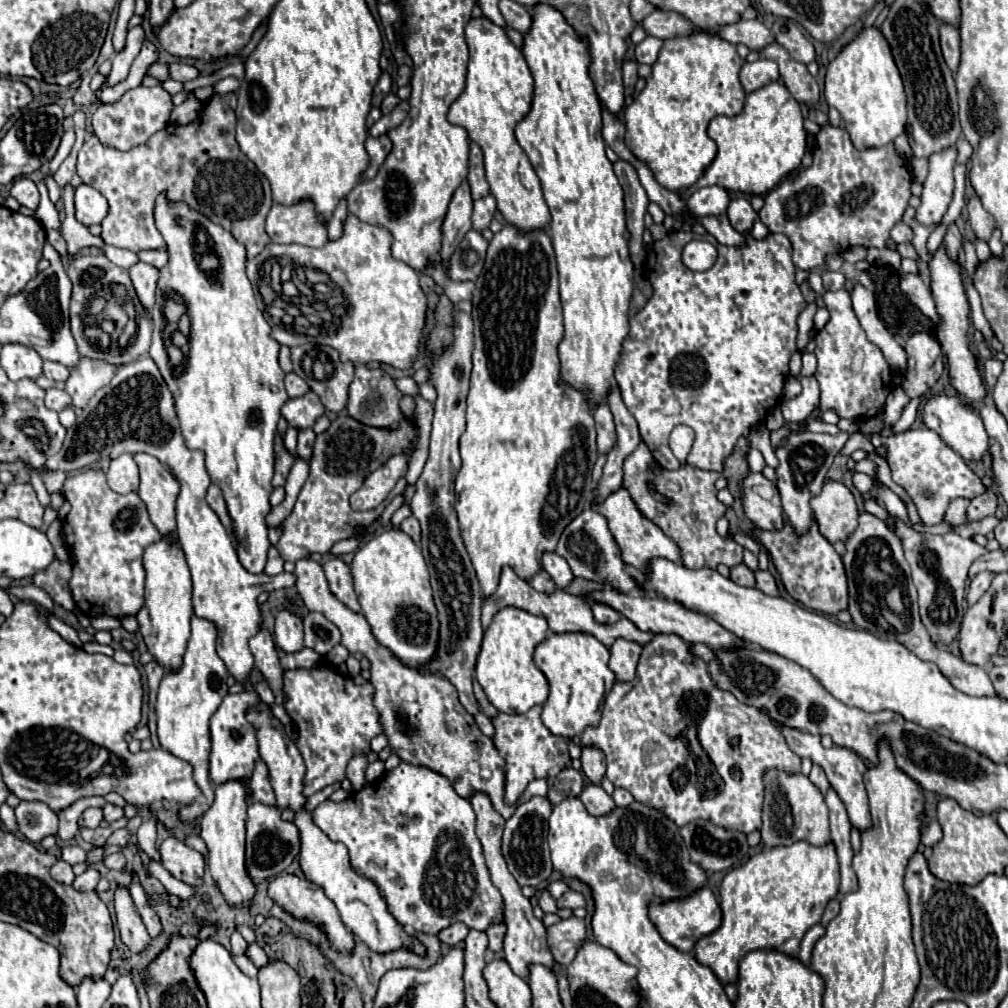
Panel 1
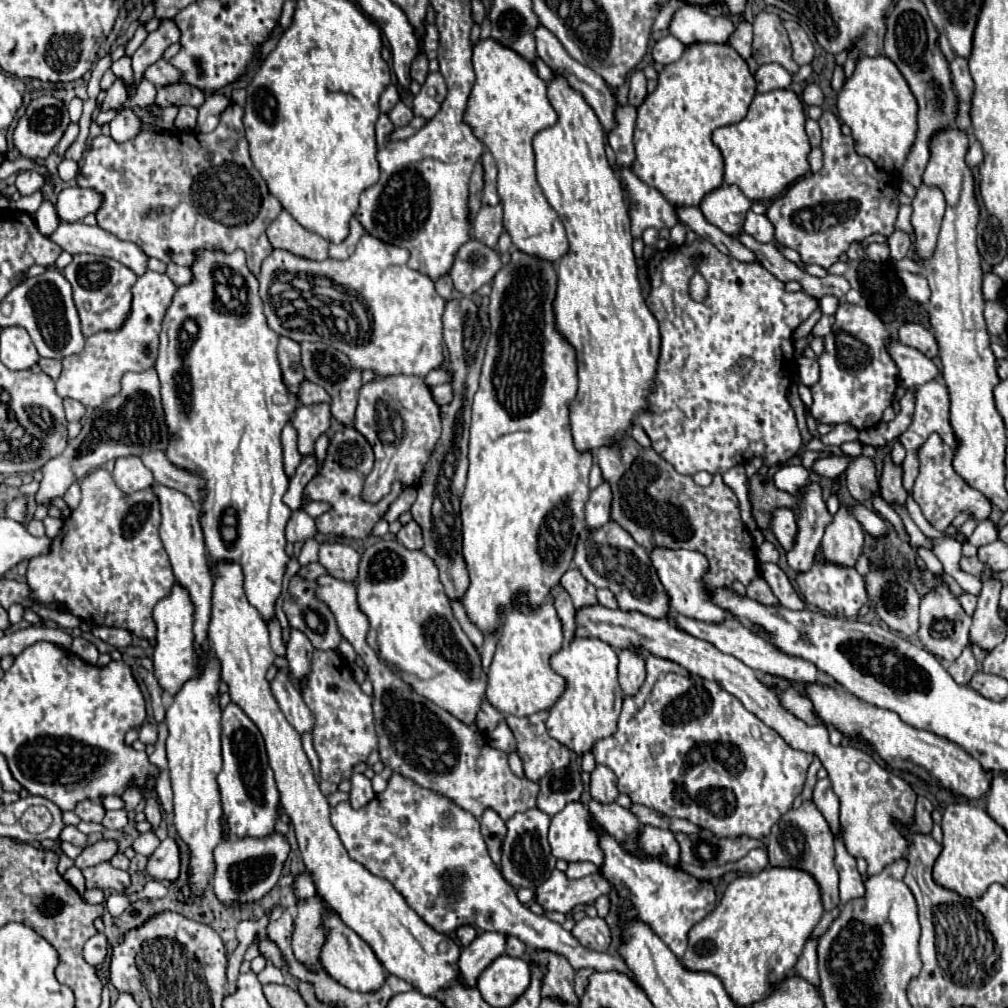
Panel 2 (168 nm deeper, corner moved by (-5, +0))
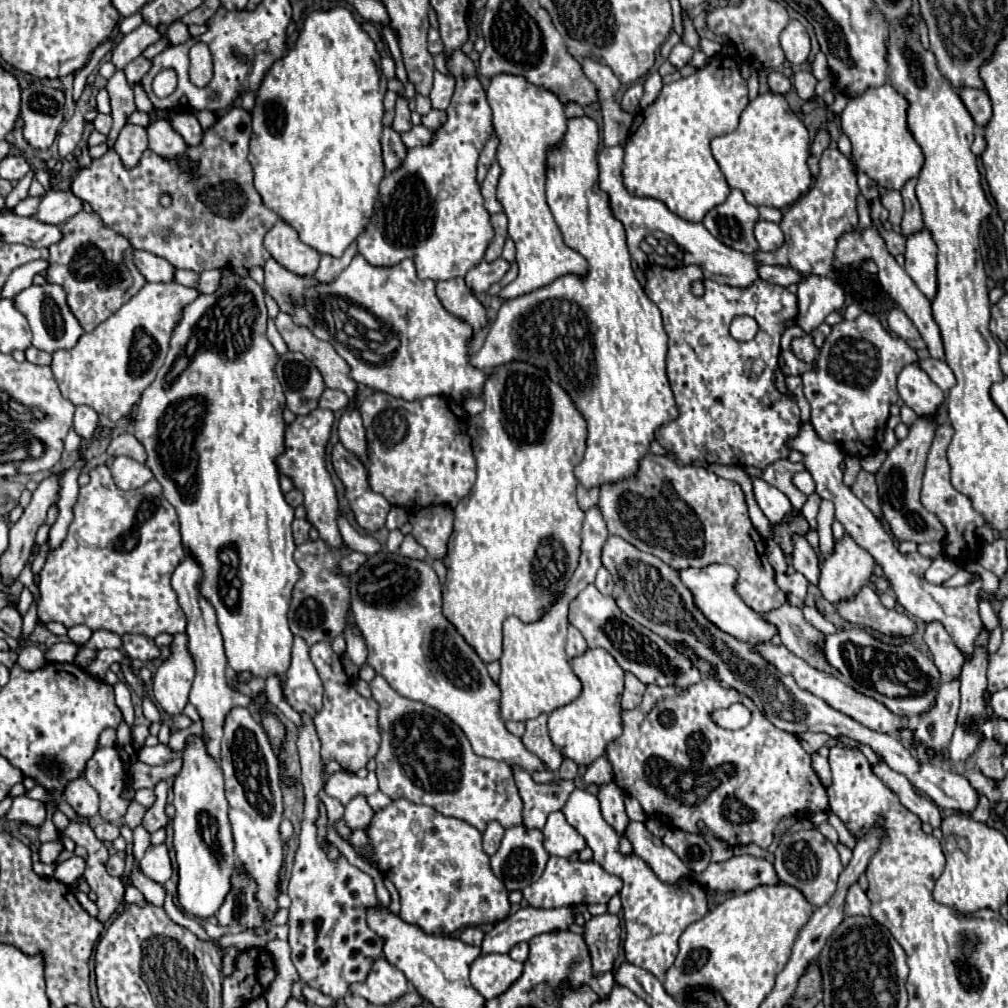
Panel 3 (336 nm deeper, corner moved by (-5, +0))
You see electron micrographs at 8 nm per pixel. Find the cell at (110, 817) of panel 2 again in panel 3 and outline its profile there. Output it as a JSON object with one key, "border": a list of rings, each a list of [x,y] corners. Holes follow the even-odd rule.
{"border":[[[99,823],[95,827],[95,835],[101,839],[101,841],[115,841],[121,833],[119,833],[119,827],[115,823]]]}

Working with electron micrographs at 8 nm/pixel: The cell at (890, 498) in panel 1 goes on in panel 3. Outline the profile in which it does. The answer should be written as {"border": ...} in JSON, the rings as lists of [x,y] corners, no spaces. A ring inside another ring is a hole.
{"border":[[[981,591],[981,593],[977,595],[977,603],[979,603],[979,615],[981,615],[981,619],[985,621],[985,625],[989,627],[989,631],[995,629],[995,627],[997,627],[997,615],[993,613],[991,605],[987,603],[987,595],[985,595],[985,591]]]}

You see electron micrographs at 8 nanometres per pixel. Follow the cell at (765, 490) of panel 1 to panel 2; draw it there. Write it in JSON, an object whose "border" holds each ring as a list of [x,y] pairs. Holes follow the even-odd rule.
{"border":[[[777,509],[773,513],[771,529],[773,529],[775,537],[779,539],[781,547],[785,551],[791,551],[793,543],[795,543],[795,537],[797,537],[797,519],[795,519],[795,513],[789,511],[789,509]]]}

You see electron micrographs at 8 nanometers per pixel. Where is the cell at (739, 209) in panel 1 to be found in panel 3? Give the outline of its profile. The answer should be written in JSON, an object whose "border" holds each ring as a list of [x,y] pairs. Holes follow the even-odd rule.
{"border":[[[757,221],[755,237],[759,241],[761,251],[777,251],[777,247],[781,247],[783,243],[783,231],[779,229],[777,223],[769,221]]]}

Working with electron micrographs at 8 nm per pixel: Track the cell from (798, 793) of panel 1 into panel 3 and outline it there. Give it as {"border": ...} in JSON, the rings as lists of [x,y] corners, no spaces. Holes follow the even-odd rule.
{"border":[[[801,829],[787,833],[773,855],[773,865],[781,883],[793,885],[799,891],[803,891],[803,895],[813,907],[821,907],[831,899],[837,887],[837,877],[843,871],[843,863],[839,861],[839,853],[833,847],[833,843],[825,839],[819,829]]]}

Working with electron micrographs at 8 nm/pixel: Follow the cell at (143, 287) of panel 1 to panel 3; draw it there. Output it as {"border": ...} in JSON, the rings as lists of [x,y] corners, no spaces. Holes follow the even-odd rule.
{"border":[[[175,281],[145,283],[141,287],[141,291],[137,295],[133,295],[133,299],[129,303],[125,303],[107,321],[97,325],[91,333],[85,333],[79,339],[77,347],[73,347],[73,351],[53,353],[51,369],[53,369],[53,375],[57,379],[61,395],[67,397],[73,405],[93,407],[97,413],[109,417],[111,421],[123,419],[129,413],[129,409],[141,399],[141,393],[145,391],[145,387],[155,379],[155,375],[157,375],[157,371],[163,365],[163,359],[167,355],[169,335],[171,335],[173,327],[177,325],[179,311],[181,311],[181,307],[185,303],[189,303],[189,299],[195,299],[197,293],[199,293],[197,289],[183,287],[183,285],[175,283]]]}

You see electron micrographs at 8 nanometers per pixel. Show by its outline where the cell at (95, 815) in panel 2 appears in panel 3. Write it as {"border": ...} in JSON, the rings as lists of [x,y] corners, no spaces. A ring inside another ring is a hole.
{"border":[[[85,777],[69,783],[63,797],[81,817],[93,817],[99,813],[99,797]]]}

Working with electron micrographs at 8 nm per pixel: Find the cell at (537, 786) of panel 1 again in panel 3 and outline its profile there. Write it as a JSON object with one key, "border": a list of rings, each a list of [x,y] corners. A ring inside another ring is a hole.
{"border":[[[375,675],[369,687],[379,705],[381,747],[375,761],[379,789],[385,795],[429,805],[443,815],[471,823],[479,831],[489,821],[499,821],[505,829],[523,821],[523,799],[505,761],[475,755],[459,725],[425,703],[401,697],[381,675]]]}

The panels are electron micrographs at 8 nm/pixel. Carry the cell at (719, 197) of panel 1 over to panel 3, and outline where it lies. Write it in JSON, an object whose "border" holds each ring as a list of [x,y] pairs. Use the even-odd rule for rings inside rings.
{"border":[[[733,189],[721,205],[713,207],[705,215],[703,225],[723,245],[741,253],[755,253],[759,251],[753,235],[753,223],[757,221],[757,207],[747,203],[741,191]]]}

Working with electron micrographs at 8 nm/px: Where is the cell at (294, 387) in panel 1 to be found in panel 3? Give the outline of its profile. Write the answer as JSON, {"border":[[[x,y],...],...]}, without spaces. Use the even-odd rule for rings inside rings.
{"border":[[[325,389],[319,397],[319,407],[321,409],[331,409],[331,411],[341,411],[345,409],[349,403],[347,395],[343,391],[335,391],[335,389]]]}

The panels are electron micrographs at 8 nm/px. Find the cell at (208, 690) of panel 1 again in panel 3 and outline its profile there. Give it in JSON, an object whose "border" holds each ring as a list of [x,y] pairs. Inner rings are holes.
{"border":[[[187,735],[185,745],[181,749],[181,771],[173,779],[173,805],[175,805],[175,819],[173,819],[173,847],[177,855],[179,865],[179,889],[177,897],[185,913],[195,915],[199,919],[211,917],[219,905],[223,903],[227,891],[229,891],[229,871],[233,871],[235,863],[235,851],[233,851],[233,835],[231,835],[231,823],[227,817],[227,799],[223,791],[223,773],[215,757],[207,751],[207,743],[203,735]]]}

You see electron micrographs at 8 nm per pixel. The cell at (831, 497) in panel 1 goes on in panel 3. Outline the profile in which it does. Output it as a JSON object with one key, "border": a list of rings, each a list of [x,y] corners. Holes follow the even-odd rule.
{"border":[[[849,535],[835,541],[833,555],[827,555],[821,565],[819,589],[823,597],[837,605],[841,599],[851,599],[861,587],[871,585],[873,557],[861,549]]]}

